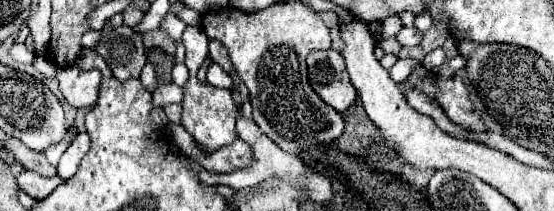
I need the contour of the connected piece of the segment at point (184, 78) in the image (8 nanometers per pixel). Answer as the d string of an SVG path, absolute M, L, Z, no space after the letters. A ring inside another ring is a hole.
M176 63L174 67L172 67L172 81L178 85L178 87L186 87L186 83L188 83L188 67L184 65L184 63Z

